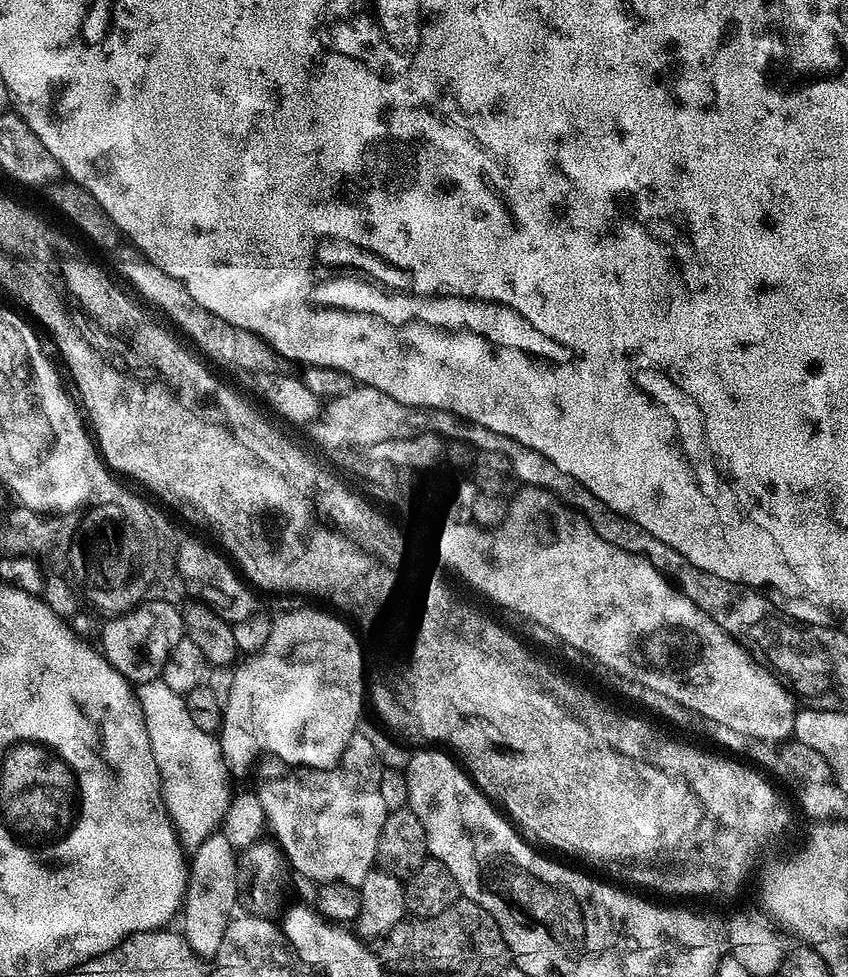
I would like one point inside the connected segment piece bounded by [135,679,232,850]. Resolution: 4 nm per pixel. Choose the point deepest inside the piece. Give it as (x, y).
(194, 777)

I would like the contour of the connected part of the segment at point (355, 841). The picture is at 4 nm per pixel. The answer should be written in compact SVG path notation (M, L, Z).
M344 767L288 770L277 780L263 781L258 788L267 827L291 871L317 880L320 886L362 884L377 863L380 835L390 815L389 797L382 787L379 770Z

